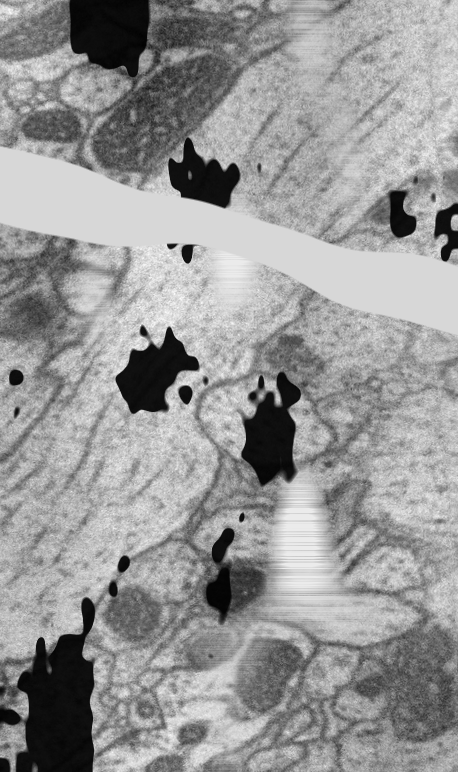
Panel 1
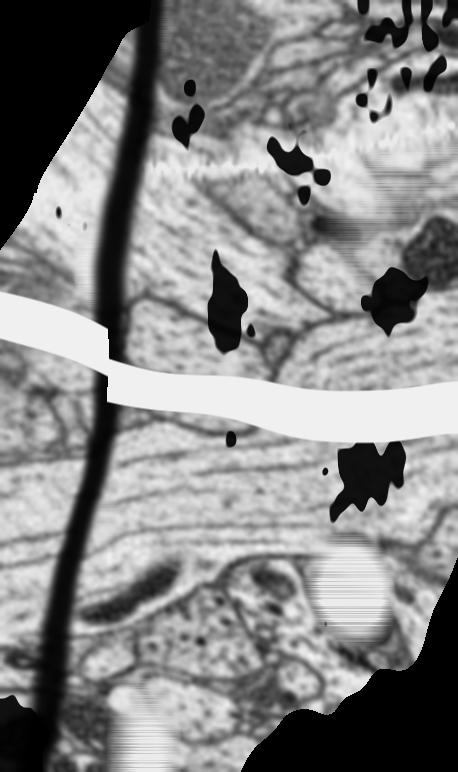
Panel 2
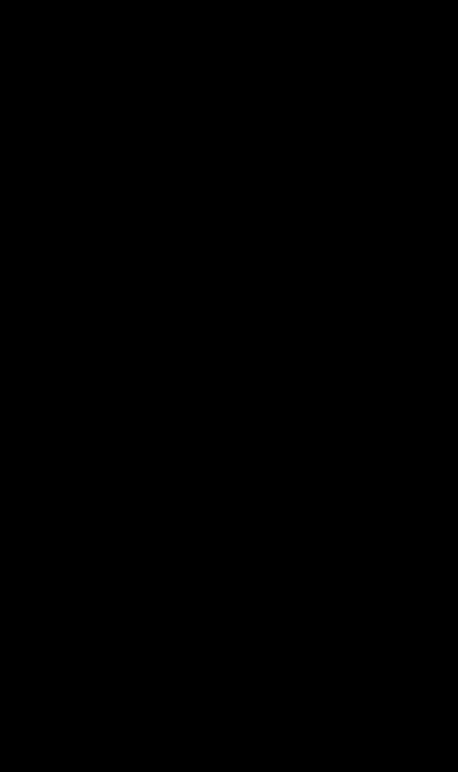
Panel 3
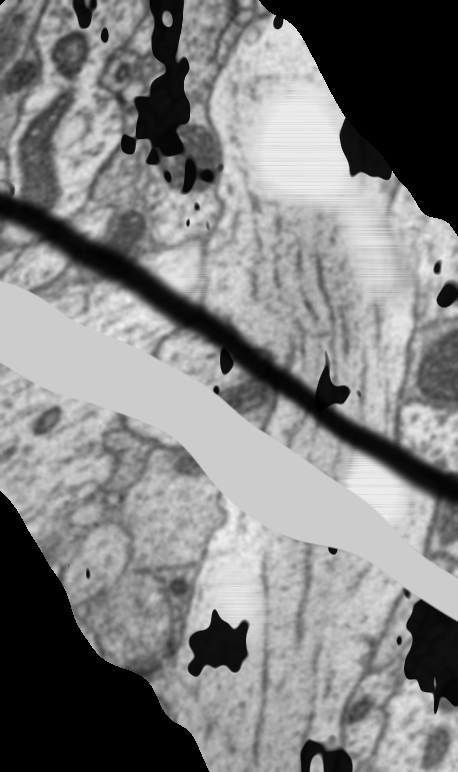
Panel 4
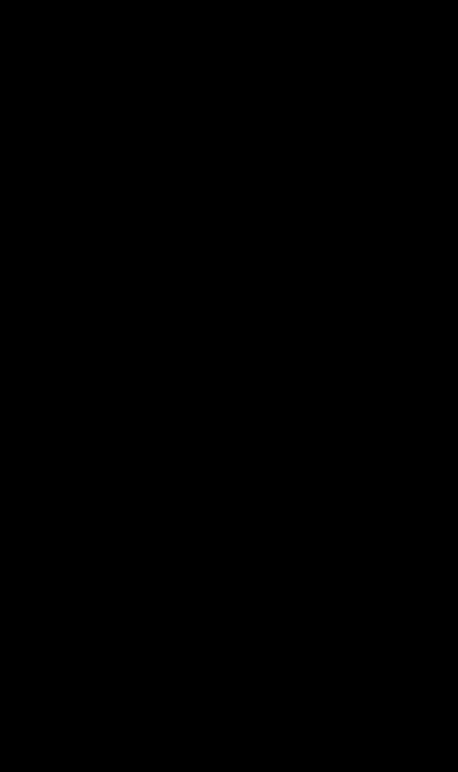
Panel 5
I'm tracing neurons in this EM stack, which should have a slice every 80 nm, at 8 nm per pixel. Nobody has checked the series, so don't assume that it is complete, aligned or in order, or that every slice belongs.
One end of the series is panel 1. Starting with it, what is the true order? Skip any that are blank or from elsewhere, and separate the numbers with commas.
1, 4, 2

